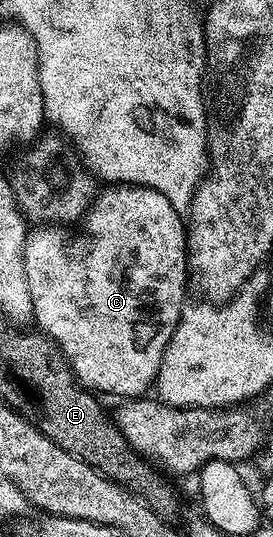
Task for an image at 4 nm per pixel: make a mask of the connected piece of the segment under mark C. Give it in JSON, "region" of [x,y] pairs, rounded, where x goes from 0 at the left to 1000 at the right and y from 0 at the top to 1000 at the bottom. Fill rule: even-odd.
{"region":[[[429,341],[396,346],[381,359],[333,374],[330,385],[300,404],[297,421],[282,432],[260,432],[249,425],[190,425],[205,421],[161,421],[176,425],[117,425],[88,458],[88,493],[95,495],[95,525],[110,540],[110,562],[125,583],[125,596],[165,618],[190,628],[205,642],[231,654],[249,669],[267,695],[300,719],[322,726],[370,734],[388,730],[440,737],[436,741],[505,741],[531,736],[538,724],[568,713],[575,689],[590,682],[593,659],[634,626],[637,615],[659,598],[659,583],[681,572],[674,559],[674,527],[692,527],[689,505],[689,441],[681,438],[681,410],[663,389],[630,382],[623,369],[560,350],[531,350],[524,343]]]}

